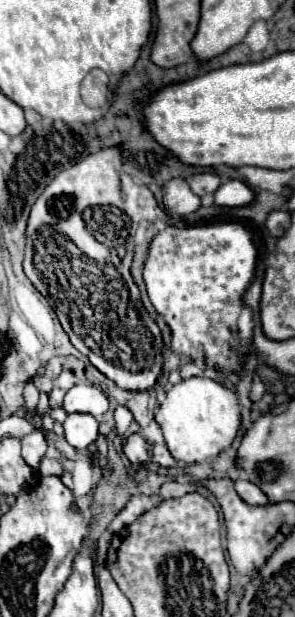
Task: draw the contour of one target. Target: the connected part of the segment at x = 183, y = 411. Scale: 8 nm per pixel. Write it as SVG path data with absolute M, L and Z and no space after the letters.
M204 376L186 378L174 384L156 410L156 422L164 432L170 454L186 464L218 456L232 444L240 426L240 404L232 390Z

